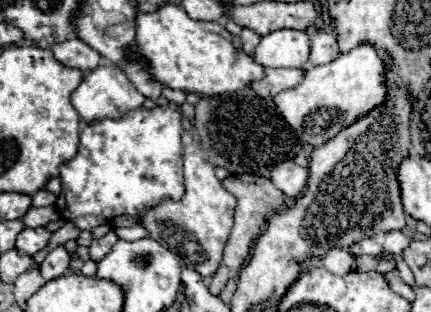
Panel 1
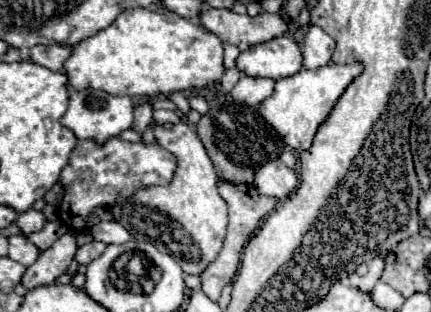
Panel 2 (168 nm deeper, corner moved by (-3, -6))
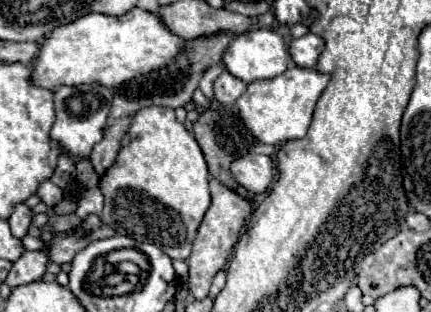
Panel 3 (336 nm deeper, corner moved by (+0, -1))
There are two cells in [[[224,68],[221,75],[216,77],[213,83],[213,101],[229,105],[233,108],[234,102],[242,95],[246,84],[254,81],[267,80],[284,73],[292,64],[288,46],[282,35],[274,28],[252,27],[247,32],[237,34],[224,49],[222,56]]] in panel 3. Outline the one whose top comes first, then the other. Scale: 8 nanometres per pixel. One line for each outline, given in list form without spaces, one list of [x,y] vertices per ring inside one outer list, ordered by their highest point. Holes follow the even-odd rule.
[[[252,27],[247,32],[237,34],[224,49],[222,64],[227,71],[245,84],[267,80],[284,73],[292,64],[288,46],[282,35],[274,28]]]
[[[223,68],[221,75],[216,77],[215,82],[213,83],[213,101],[217,103],[223,103],[223,105],[229,105],[230,108],[233,108],[234,102],[242,95],[246,84],[243,81],[240,81],[234,75],[231,75],[227,68]]]

